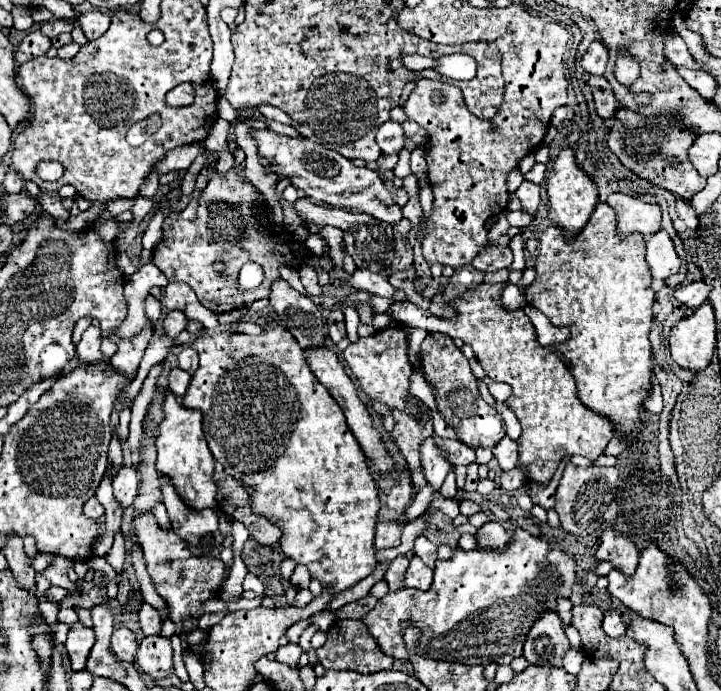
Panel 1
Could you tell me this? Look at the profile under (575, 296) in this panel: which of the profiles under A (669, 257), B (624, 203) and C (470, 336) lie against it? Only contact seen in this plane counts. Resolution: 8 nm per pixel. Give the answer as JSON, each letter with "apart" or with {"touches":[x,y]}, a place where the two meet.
{"A":{"touches":[645,259]},"B":{"touches":[617,226]},"C":{"touches":[577,390]}}

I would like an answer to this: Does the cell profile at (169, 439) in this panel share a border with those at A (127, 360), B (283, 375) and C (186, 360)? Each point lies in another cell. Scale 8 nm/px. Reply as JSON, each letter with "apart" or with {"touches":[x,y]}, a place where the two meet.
{"A":"apart","B":{"touches":[202,426]},"C":"apart"}

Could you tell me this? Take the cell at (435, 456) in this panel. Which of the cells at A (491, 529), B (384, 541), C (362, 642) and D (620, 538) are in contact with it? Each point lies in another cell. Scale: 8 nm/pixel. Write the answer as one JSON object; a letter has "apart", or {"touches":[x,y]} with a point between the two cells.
{"A":"apart","B":"apart","C":"apart","D":"apart"}

